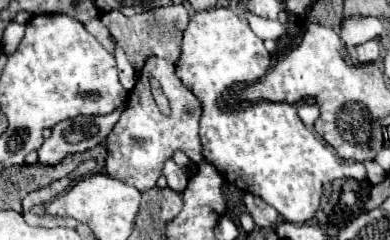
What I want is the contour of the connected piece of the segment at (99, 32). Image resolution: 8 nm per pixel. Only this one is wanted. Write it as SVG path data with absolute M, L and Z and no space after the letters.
M95 18L95 20L91 20L91 22L87 22L85 24L85 28L87 28L87 32L91 32L109 52L113 52L113 38L111 38L111 34L109 34L109 30L101 24L101 20L99 18Z

